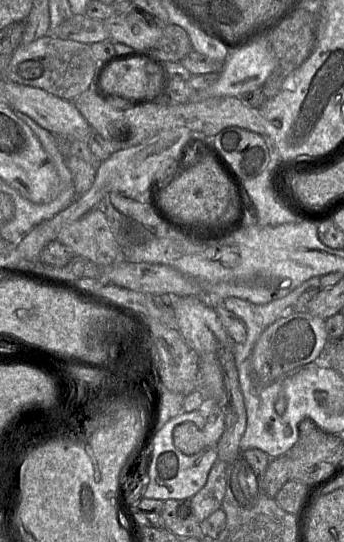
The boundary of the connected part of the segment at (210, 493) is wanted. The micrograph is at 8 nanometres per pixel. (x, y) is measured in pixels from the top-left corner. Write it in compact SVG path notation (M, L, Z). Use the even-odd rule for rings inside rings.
M217 459L210 469L205 485L190 499L192 512L199 522L221 508L226 468L227 463Z

